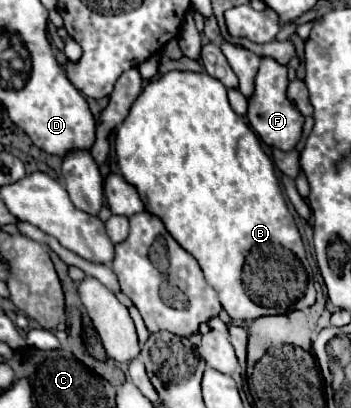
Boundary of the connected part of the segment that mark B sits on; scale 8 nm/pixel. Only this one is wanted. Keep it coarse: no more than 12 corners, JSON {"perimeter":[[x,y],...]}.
{"perimeter":[[205,71],[151,79],[125,181],[231,319],[311,307],[275,167]]}

